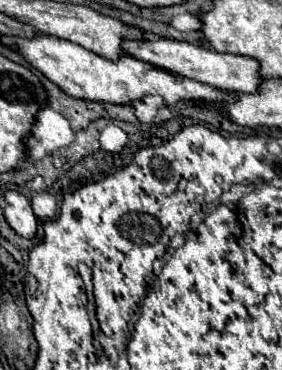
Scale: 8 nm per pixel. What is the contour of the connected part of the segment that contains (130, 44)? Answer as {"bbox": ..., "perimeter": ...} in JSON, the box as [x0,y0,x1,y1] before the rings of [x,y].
{"bbox":[123,39,263,93],"perimeter":[[[123,39],[123,51],[139,61],[151,63],[159,69],[165,69],[169,73],[223,89],[223,91],[241,91],[241,93],[253,93],[257,85],[263,81],[259,73],[259,63],[255,59],[243,57],[243,55],[231,55],[231,53],[217,53],[213,49],[207,49],[203,45],[193,45],[185,41],[175,39]]]}

